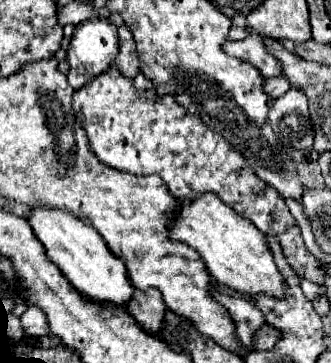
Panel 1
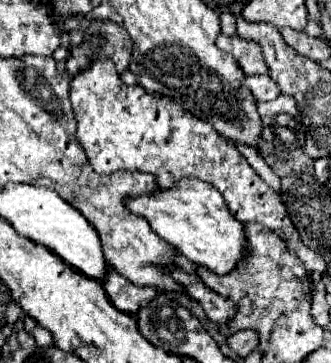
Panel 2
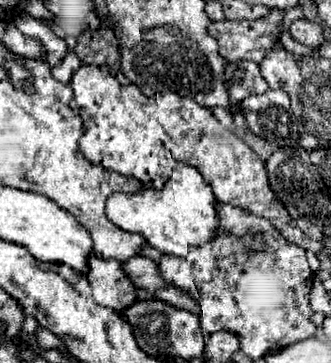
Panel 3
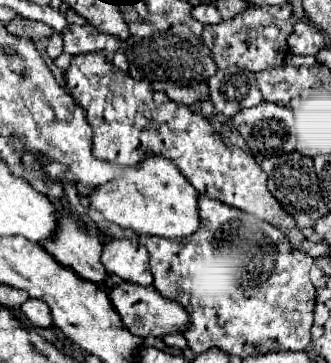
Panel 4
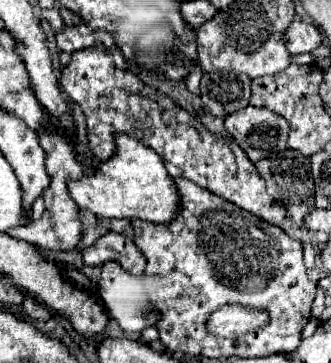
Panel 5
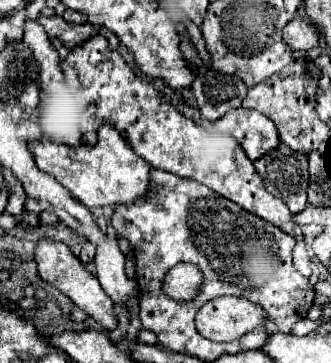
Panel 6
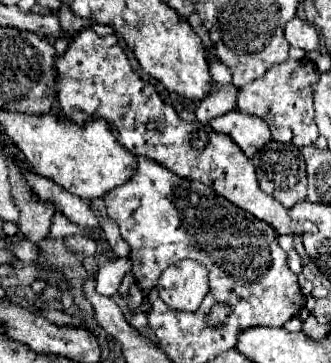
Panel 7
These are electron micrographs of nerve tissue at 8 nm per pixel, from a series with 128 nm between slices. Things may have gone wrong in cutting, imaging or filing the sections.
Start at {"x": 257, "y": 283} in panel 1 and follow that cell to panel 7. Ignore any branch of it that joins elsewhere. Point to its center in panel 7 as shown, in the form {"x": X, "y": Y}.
{"x": 88, "y": 162}

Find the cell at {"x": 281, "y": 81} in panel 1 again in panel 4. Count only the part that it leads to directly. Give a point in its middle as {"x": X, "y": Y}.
{"x": 231, "y": 90}

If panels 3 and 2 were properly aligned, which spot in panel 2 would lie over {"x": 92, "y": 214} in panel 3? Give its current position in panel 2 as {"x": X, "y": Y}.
{"x": 89, "y": 205}

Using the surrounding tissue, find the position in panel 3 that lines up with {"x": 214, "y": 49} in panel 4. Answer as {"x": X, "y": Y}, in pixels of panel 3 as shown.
{"x": 211, "y": 40}

